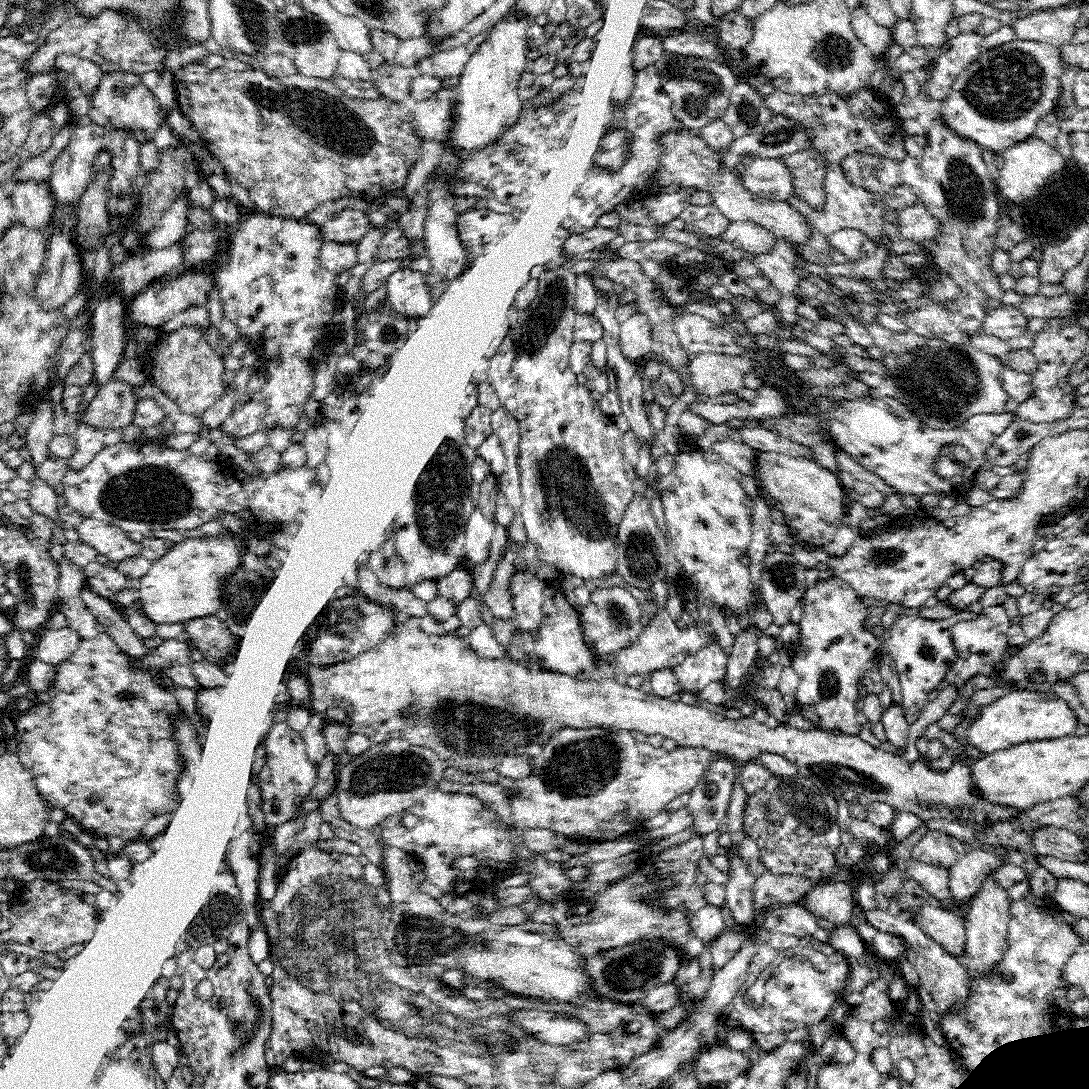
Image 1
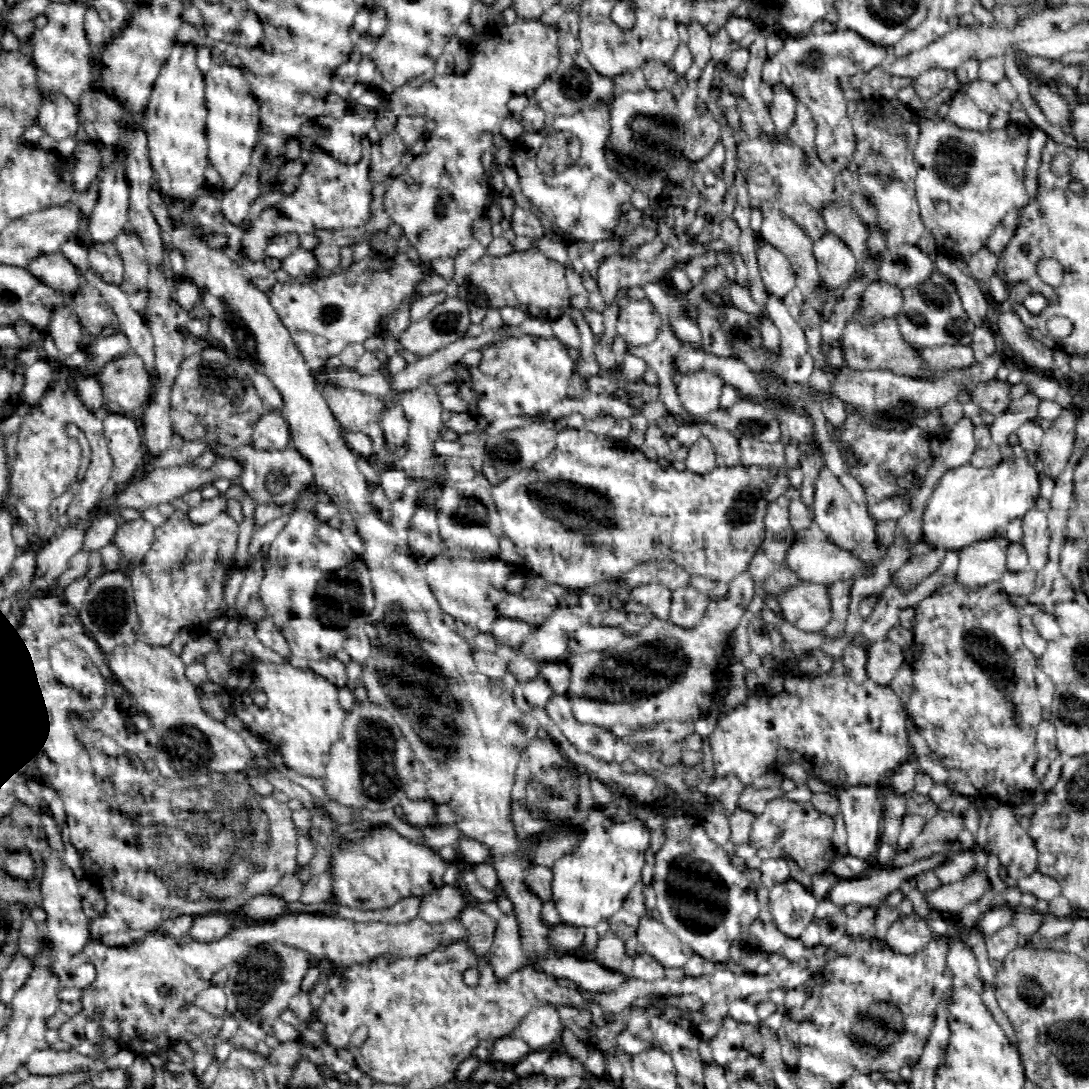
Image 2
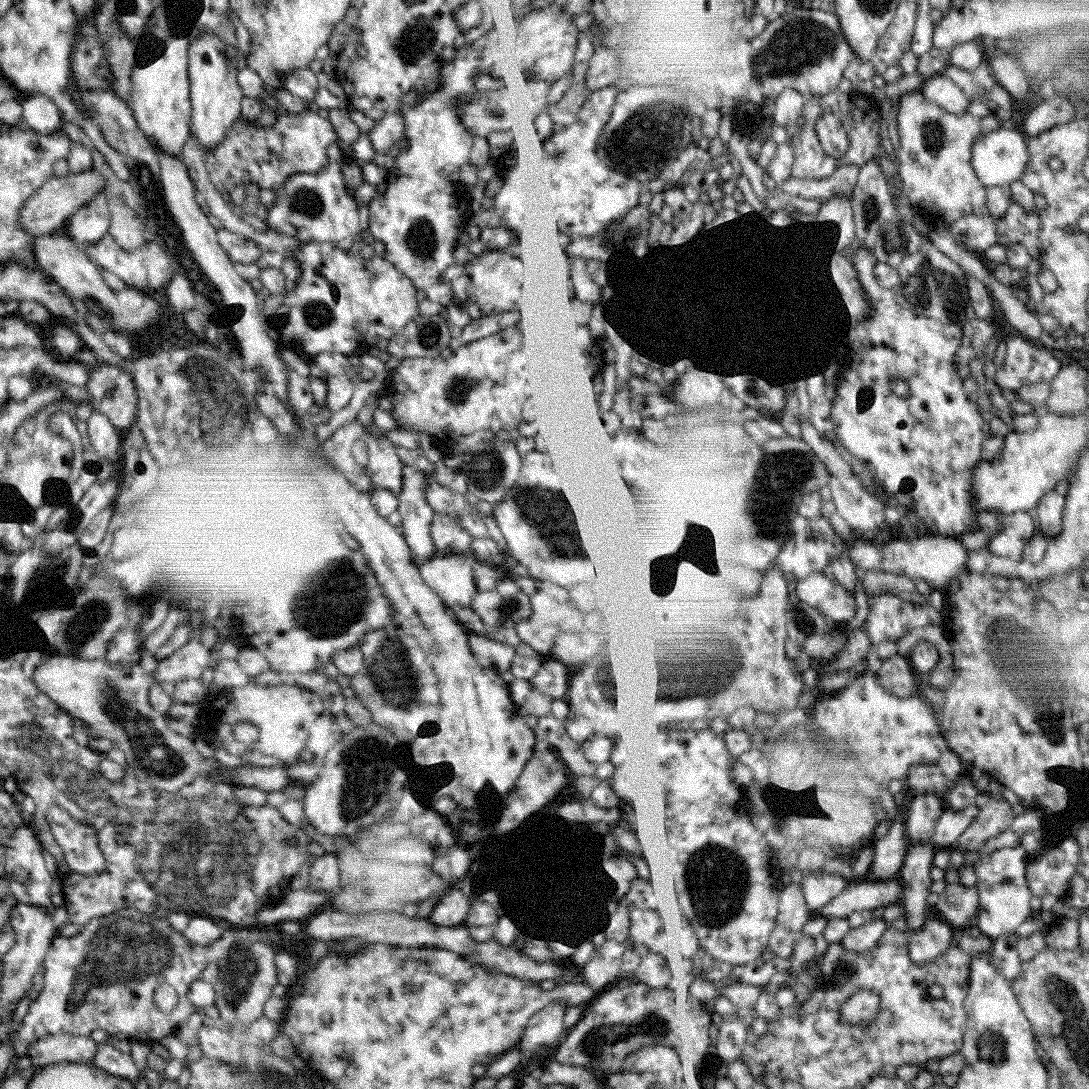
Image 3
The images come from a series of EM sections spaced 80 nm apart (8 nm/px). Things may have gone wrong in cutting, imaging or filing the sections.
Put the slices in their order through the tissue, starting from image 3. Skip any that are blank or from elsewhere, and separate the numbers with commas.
3, 1, 2

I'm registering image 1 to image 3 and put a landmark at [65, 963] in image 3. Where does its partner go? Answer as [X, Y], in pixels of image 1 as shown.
[245, 1081]

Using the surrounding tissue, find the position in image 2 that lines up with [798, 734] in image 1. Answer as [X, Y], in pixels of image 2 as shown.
[296, 362]

